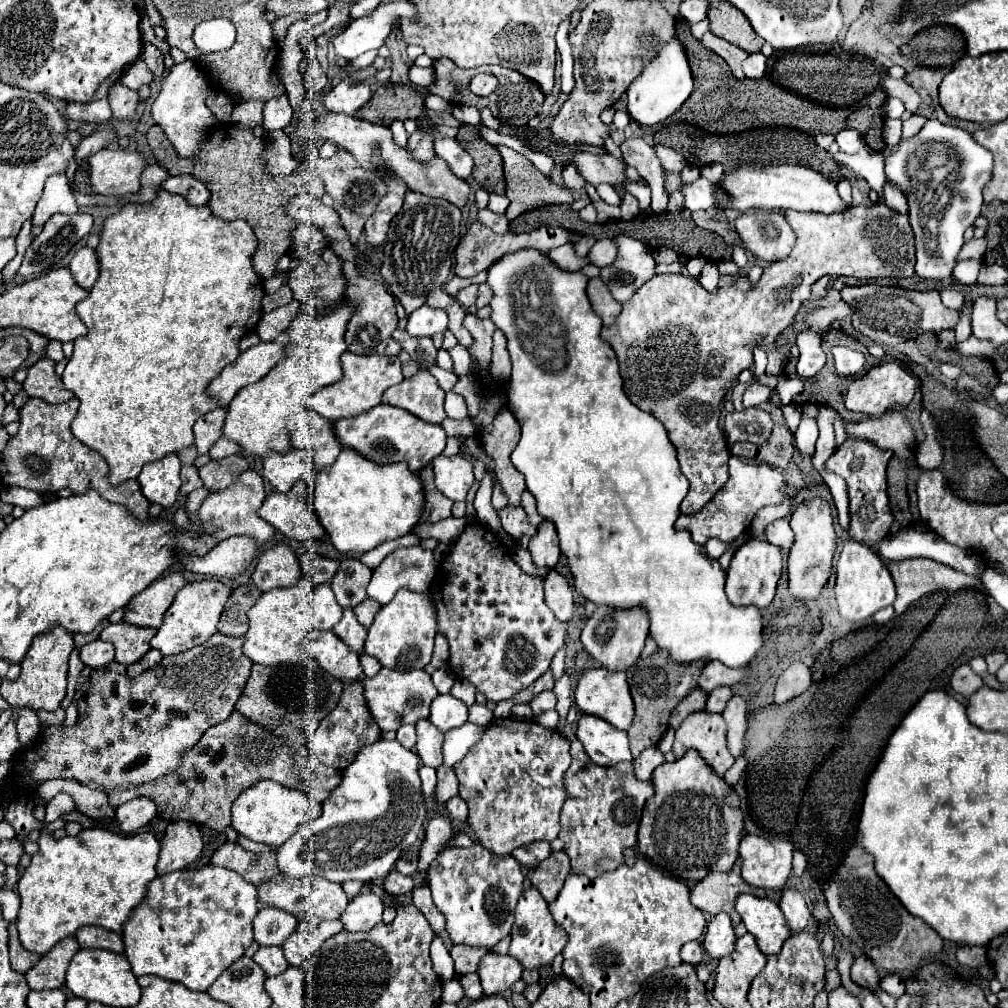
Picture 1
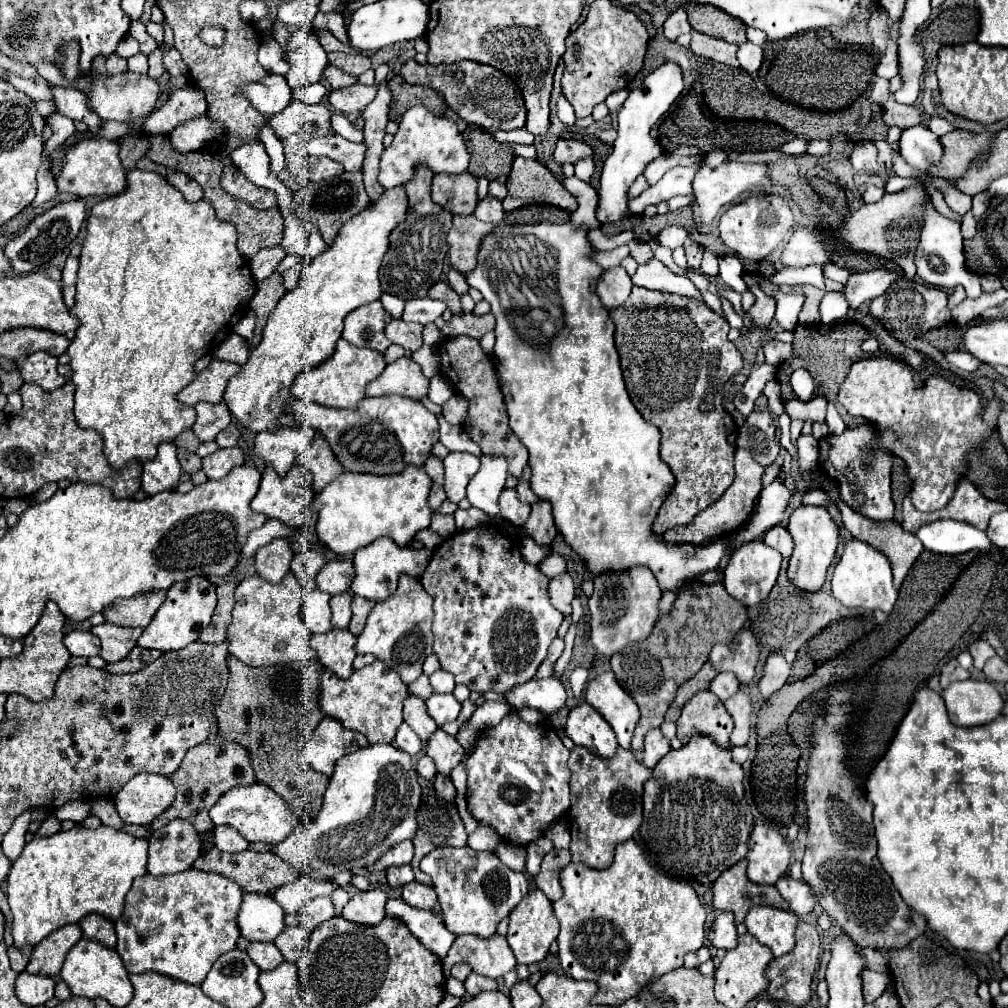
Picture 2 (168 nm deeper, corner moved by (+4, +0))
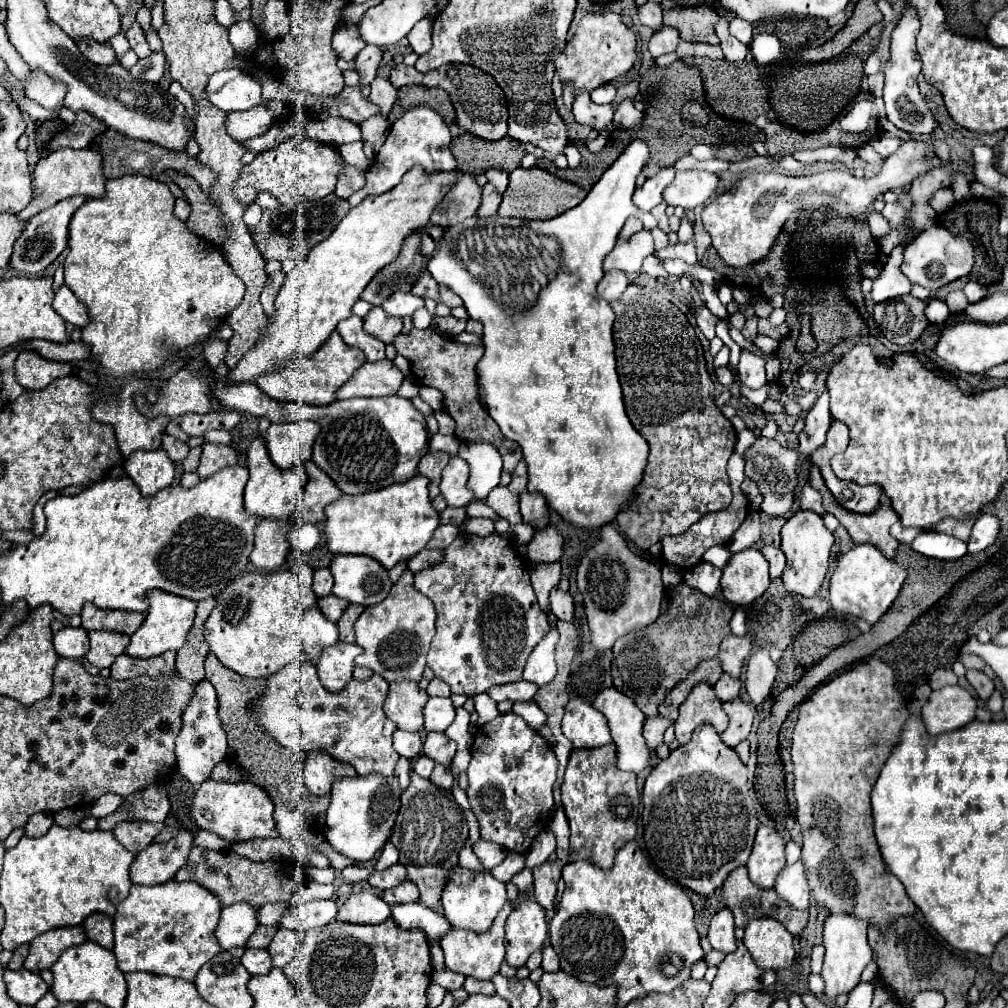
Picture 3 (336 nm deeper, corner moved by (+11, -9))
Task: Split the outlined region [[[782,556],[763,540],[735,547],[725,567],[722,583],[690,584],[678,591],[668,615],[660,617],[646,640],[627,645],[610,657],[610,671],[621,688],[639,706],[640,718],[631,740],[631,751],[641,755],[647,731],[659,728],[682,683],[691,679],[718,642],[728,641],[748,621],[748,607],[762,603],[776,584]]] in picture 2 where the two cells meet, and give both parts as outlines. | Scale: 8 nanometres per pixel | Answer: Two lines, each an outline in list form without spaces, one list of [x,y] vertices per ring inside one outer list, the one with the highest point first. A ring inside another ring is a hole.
[[[754,539],[751,542],[744,543],[739,547],[735,547],[731,552],[729,563],[725,567],[722,583],[733,598],[739,600],[745,607],[755,607],[755,604],[762,603],[767,595],[771,592],[776,584],[779,569],[781,568],[782,556],[779,551],[775,551],[771,546],[763,543],[763,540]]]
[[[723,583],[690,584],[678,591],[668,615],[660,617],[646,640],[627,645],[610,657],[610,671],[621,688],[639,706],[640,718],[631,740],[631,751],[641,755],[647,731],[659,728],[682,683],[691,679],[718,642],[728,641],[748,621],[748,607],[733,598]]]

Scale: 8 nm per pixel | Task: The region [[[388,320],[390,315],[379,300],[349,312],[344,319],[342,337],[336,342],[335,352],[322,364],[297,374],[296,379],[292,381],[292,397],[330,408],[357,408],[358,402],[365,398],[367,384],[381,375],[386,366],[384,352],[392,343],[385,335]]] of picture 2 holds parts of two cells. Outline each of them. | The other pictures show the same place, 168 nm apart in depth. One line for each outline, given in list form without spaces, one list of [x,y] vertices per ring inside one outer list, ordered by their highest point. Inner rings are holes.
[[[379,300],[359,306],[345,317],[342,337],[355,346],[384,353],[392,343],[385,335],[388,320],[390,315]]]
[[[341,337],[328,360],[297,374],[292,381],[291,394],[300,400],[316,402],[330,408],[355,409],[358,402],[365,398],[367,384],[381,375],[385,366],[384,353],[355,346]]]

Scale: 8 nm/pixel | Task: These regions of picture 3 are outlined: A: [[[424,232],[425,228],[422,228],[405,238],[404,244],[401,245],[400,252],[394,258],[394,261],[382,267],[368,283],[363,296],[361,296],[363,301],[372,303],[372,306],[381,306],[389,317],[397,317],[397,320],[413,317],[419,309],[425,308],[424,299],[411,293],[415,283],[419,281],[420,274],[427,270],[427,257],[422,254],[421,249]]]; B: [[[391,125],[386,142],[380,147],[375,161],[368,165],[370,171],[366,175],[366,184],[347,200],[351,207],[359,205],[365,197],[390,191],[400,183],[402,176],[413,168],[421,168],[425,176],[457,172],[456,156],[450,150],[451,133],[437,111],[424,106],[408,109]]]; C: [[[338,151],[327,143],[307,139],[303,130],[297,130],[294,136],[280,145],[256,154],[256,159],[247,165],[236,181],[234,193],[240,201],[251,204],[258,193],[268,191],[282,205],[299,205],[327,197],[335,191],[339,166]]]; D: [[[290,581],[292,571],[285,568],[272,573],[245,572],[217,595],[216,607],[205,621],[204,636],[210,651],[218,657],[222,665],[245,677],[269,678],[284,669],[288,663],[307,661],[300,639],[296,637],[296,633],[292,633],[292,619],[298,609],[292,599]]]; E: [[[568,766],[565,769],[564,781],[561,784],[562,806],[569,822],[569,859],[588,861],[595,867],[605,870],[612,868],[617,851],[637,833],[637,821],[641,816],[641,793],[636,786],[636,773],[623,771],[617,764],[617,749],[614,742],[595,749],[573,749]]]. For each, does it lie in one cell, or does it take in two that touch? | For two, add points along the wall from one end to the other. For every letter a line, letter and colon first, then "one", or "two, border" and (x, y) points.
A: two, border (410, 292), (397, 291), (380, 305)
B: one
C: one
D: one
E: one

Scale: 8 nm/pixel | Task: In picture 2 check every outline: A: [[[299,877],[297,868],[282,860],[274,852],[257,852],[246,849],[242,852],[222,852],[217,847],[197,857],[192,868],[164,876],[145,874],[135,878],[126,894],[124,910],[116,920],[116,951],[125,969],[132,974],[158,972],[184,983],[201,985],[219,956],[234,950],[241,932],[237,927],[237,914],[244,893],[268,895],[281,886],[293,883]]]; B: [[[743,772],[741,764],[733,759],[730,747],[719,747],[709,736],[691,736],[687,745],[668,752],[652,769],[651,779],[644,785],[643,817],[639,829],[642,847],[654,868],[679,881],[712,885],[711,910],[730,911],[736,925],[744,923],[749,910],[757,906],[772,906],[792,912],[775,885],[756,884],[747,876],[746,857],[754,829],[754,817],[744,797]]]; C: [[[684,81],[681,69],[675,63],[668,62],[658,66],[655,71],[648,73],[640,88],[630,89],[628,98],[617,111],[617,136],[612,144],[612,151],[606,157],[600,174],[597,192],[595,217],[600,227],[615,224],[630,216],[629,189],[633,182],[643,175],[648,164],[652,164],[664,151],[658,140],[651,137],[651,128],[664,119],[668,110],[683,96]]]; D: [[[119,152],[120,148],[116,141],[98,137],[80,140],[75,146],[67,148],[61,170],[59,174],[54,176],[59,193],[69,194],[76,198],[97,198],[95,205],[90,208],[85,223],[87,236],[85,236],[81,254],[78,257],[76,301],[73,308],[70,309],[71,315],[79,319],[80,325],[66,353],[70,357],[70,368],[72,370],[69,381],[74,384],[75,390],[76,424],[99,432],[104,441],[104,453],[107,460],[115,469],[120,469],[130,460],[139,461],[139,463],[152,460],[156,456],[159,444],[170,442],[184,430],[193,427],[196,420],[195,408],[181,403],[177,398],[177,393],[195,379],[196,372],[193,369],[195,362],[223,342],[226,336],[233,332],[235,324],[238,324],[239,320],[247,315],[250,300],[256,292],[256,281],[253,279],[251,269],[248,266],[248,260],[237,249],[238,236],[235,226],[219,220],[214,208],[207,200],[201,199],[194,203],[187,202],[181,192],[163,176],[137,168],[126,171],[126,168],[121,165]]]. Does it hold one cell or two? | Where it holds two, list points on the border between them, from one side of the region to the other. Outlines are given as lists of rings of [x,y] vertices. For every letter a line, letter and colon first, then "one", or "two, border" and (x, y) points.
A: two, border (192, 867), (224, 875), (231, 879), (243, 893)
B: two, border (745, 859), (740, 859), (725, 869), (712, 884)
C: one
D: two, border (126, 171), (126, 183), (120, 193), (97, 198)

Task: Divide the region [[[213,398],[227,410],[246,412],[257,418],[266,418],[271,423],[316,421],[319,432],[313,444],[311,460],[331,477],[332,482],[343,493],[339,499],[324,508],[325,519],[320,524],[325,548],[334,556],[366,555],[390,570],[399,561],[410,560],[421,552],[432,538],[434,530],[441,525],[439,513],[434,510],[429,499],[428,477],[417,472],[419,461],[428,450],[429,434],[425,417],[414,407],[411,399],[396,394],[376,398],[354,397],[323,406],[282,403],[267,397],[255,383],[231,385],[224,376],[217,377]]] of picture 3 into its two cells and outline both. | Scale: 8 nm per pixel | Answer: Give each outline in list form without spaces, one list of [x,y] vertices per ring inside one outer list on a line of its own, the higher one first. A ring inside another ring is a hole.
[[[218,376],[213,398],[227,410],[246,412],[257,418],[266,418],[271,423],[316,421],[319,432],[313,444],[311,460],[346,495],[378,491],[393,483],[408,481],[418,474],[419,461],[429,446],[425,417],[414,407],[411,399],[397,394],[376,398],[354,397],[323,406],[282,403],[267,397],[255,383],[231,385],[224,376]]]
[[[418,473],[408,481],[393,483],[378,491],[341,495],[324,508],[325,519],[320,527],[325,548],[334,556],[372,557],[386,570],[392,569],[399,561],[412,559],[426,547],[434,530],[441,525],[439,513],[429,499],[428,482],[428,477]]]

